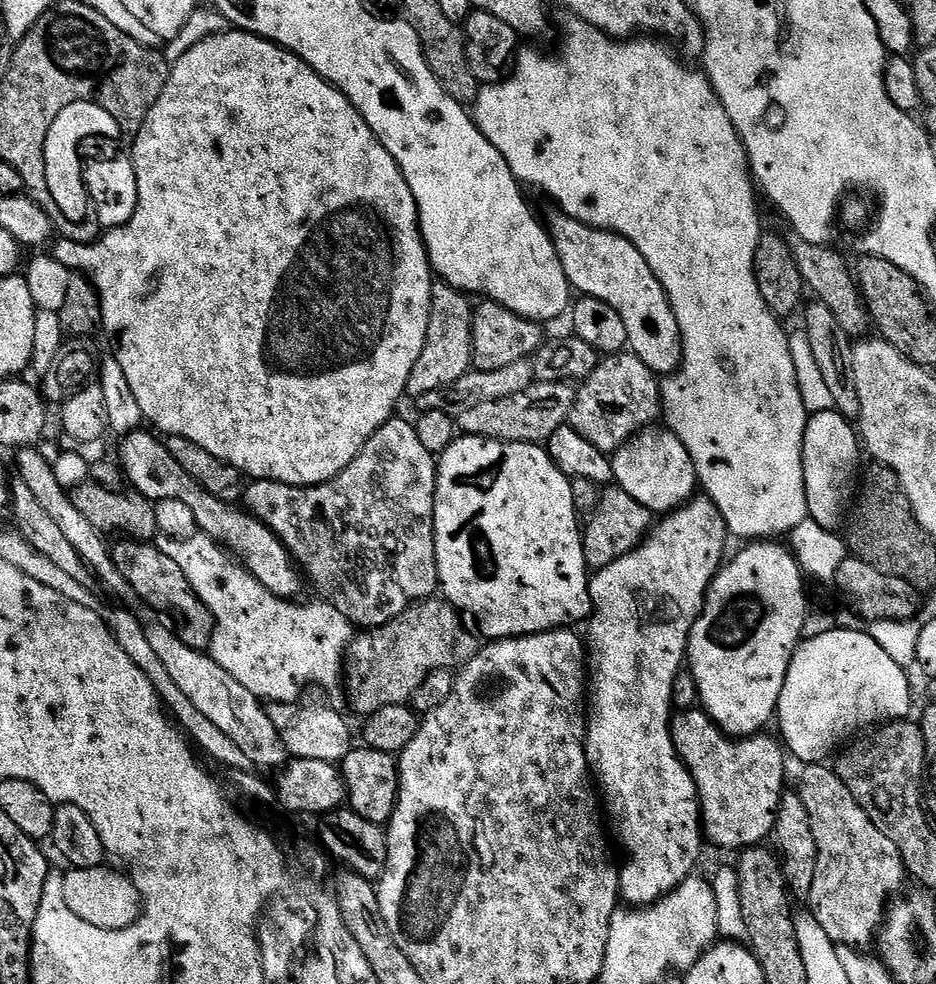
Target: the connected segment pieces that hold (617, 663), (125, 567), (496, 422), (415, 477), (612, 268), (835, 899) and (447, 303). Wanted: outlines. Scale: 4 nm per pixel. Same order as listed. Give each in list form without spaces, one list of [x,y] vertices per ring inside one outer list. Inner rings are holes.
[[[704,494],[697,495],[689,500],[688,503],[683,504],[681,508],[677,508],[675,512],[667,513],[661,520],[664,521],[661,524],[659,521],[633,552],[618,558],[618,562],[599,569],[591,577],[588,585],[588,593],[592,599],[592,610],[594,613],[590,620],[592,629],[589,630],[588,636],[586,635],[586,648],[590,653],[591,692],[590,711],[587,713],[588,739],[586,747],[588,750],[588,762],[591,771],[595,773],[595,783],[602,793],[602,800],[606,805],[607,819],[610,821],[611,827],[612,824],[616,827],[616,836],[620,839],[621,846],[628,851],[628,865],[625,863],[620,869],[620,894],[625,901],[628,899],[629,905],[632,906],[655,904],[657,900],[661,900],[666,894],[673,892],[680,883],[697,871],[696,863],[700,860],[700,840],[702,841],[700,796],[696,792],[696,783],[692,773],[688,771],[688,767],[680,759],[680,755],[676,752],[676,746],[672,741],[672,717],[674,715],[672,691],[674,690],[676,676],[681,674],[686,664],[688,639],[692,633],[692,627],[700,616],[700,612],[704,609],[704,598],[708,594],[708,587],[711,586],[713,578],[716,577],[717,572],[720,571],[725,563],[724,547],[727,546],[728,540],[730,541],[728,527],[718,510],[718,506]]]
[[[131,538],[121,539],[121,544],[111,545],[111,556],[126,582],[136,592],[137,597],[149,608],[169,616],[179,633],[182,642],[192,649],[208,650],[215,630],[215,619],[212,611],[198,598],[190,586],[182,566],[174,562],[155,543]]]
[[[533,382],[526,392],[510,394],[510,398],[498,398],[494,402],[481,402],[466,410],[458,418],[458,428],[466,436],[543,445],[552,437],[554,430],[569,423],[576,393],[577,389],[568,382]]]
[[[393,418],[387,420],[379,430],[376,431],[366,442],[366,446],[332,480],[325,484],[314,484],[311,486],[297,486],[294,484],[283,484],[277,480],[252,480],[247,485],[243,503],[247,511],[251,512],[257,520],[261,520],[275,536],[284,543],[288,549],[288,555],[298,565],[299,571],[317,588],[319,599],[330,606],[334,606],[339,613],[344,614],[354,626],[367,630],[370,628],[381,628],[384,624],[389,624],[395,616],[400,616],[409,606],[432,597],[438,592],[440,575],[436,569],[436,539],[434,538],[434,502],[436,501],[436,465],[437,457],[430,450],[422,446],[421,439],[416,433],[415,423],[407,424],[404,420]]]
[[[563,214],[553,218],[550,235],[569,285],[575,291],[577,288],[580,296],[593,296],[614,306],[614,310],[622,314],[632,355],[646,362],[657,377],[671,376],[684,363],[680,327],[668,295],[662,290],[662,282],[658,282],[654,270],[650,270],[646,258],[638,254],[625,236],[592,228]]]
[[[809,764],[803,771],[804,777],[800,780],[798,791],[802,800],[806,802],[806,810],[810,810],[814,842],[818,846],[810,912],[837,946],[867,949],[867,944],[871,945],[877,939],[885,921],[890,898],[900,892],[899,888],[903,886],[904,880],[906,881],[904,859],[898,846],[894,846],[894,842],[890,842],[890,838],[886,838],[886,834],[882,834],[882,830],[874,826],[864,807],[856,801],[854,794],[850,794],[846,782],[837,774],[835,767]]]
[[[443,282],[433,283],[430,302],[430,322],[426,330],[426,342],[406,389],[407,395],[427,398],[434,392],[448,388],[472,368],[472,315],[474,304],[465,293]]]

